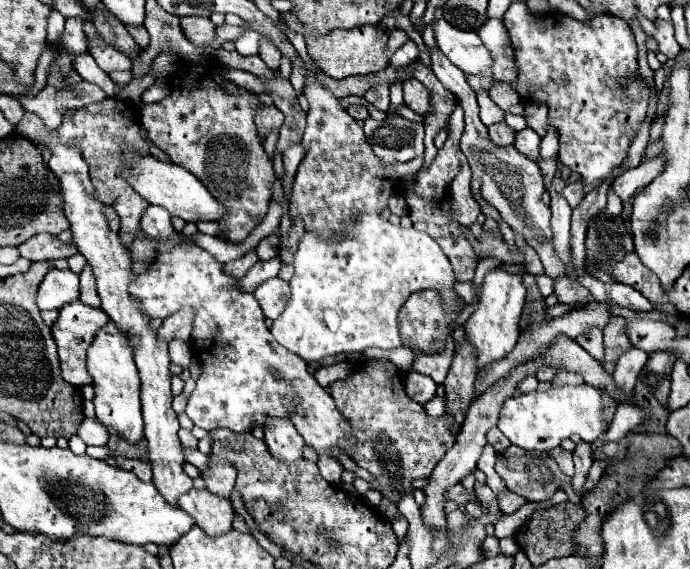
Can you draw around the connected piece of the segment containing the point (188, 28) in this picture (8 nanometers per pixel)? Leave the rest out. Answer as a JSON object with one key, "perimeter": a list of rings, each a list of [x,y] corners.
{"perimeter":[[[184,16],[182,18],[182,30],[190,38],[190,42],[198,46],[208,46],[214,40],[216,26],[210,22],[210,18],[200,16]]]}

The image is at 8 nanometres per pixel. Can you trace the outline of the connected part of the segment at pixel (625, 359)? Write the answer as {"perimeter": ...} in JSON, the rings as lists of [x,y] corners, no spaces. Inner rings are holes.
{"perimeter":[[[630,348],[628,352],[624,352],[616,362],[616,370],[614,370],[614,380],[618,380],[618,386],[630,392],[636,384],[638,372],[646,366],[646,362],[648,362],[648,352],[644,350]]]}

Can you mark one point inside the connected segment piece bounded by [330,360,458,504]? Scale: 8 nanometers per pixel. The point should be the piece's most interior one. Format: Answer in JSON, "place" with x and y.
{"place":[395,440]}

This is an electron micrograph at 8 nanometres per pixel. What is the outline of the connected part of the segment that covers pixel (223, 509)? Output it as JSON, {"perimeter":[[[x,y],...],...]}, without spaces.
{"perimeter":[[[188,490],[186,494],[180,496],[178,506],[194,520],[198,520],[198,526],[208,532],[208,536],[218,536],[222,532],[228,532],[232,528],[232,518],[234,518],[234,508],[228,498],[218,496],[210,490]]]}

